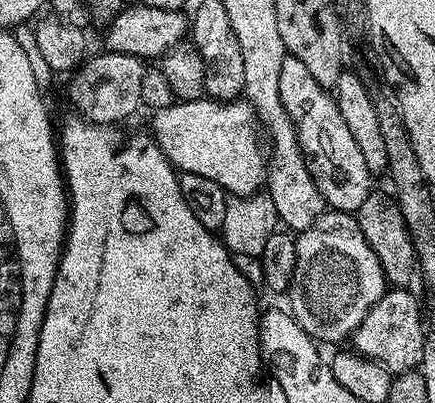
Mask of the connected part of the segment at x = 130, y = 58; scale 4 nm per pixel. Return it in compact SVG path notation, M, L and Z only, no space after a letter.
M102 52L96 58L88 57L78 67L75 79L67 86L67 94L78 113L96 124L120 124L141 106L141 76L148 67L138 53L113 54Z

